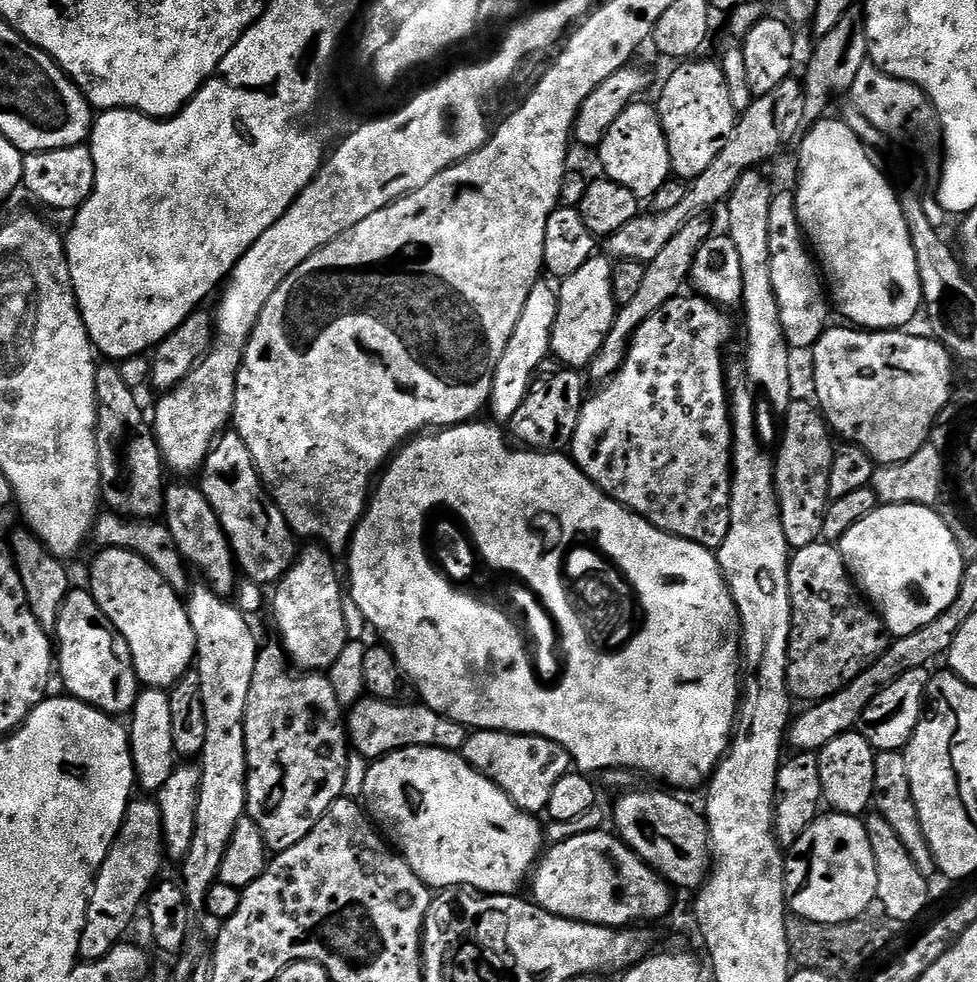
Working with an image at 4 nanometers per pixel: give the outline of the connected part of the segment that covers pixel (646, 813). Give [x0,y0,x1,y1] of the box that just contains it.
[610,790,710,890]

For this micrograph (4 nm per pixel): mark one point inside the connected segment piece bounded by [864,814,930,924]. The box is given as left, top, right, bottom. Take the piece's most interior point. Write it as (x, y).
(902, 890)

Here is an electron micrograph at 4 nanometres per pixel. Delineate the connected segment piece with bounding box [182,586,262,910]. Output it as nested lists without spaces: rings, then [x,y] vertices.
[[[201,586],[186,596],[190,626],[194,626],[196,658],[194,670],[200,676],[202,710],[206,710],[206,746],[198,758],[200,797],[198,822],[190,854],[182,862],[182,887],[193,910],[204,907],[204,899],[212,884],[217,883],[222,860],[234,838],[234,826],[248,807],[248,755],[246,754],[246,702],[250,698],[250,682],[254,682],[254,666],[262,647],[256,641],[253,621],[245,616],[231,599]]]

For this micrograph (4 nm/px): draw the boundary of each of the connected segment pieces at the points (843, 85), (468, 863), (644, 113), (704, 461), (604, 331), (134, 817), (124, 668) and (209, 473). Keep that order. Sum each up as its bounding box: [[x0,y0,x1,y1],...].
[[802,11,869,122],[364,748,546,896],[598,102,673,202],[571,294,732,550],[552,254,618,370],[80,798,166,962],[54,591,142,718],[202,430,298,586]]

